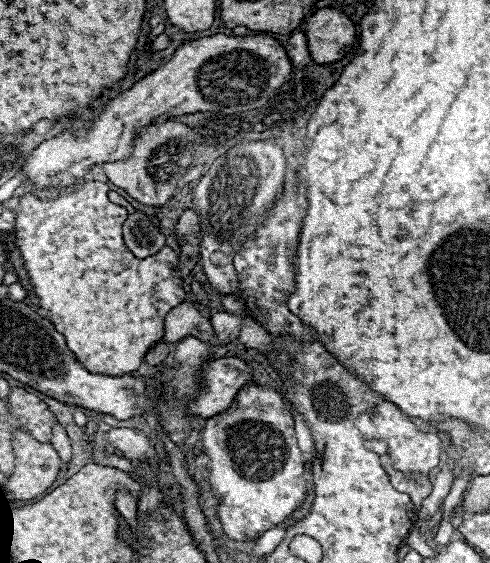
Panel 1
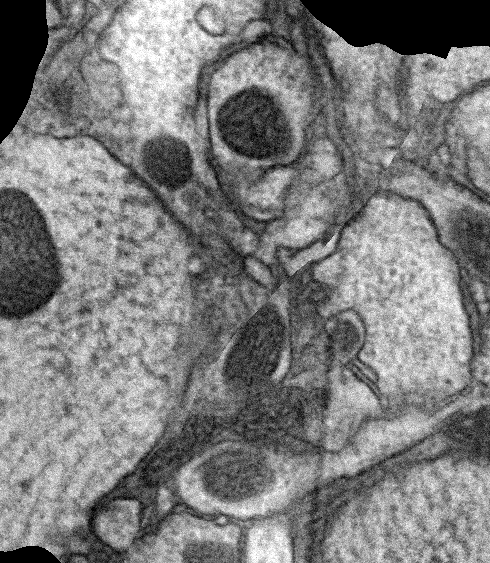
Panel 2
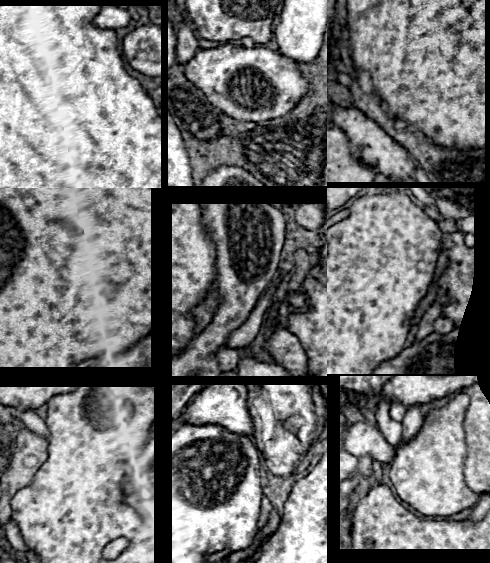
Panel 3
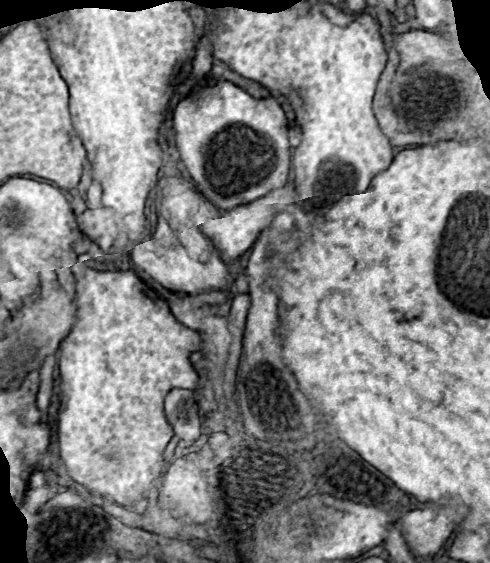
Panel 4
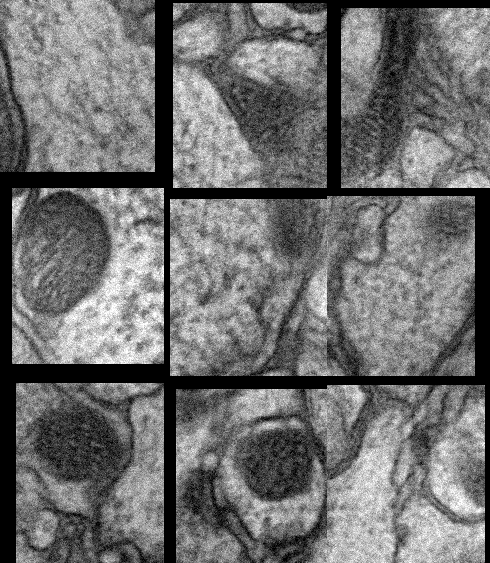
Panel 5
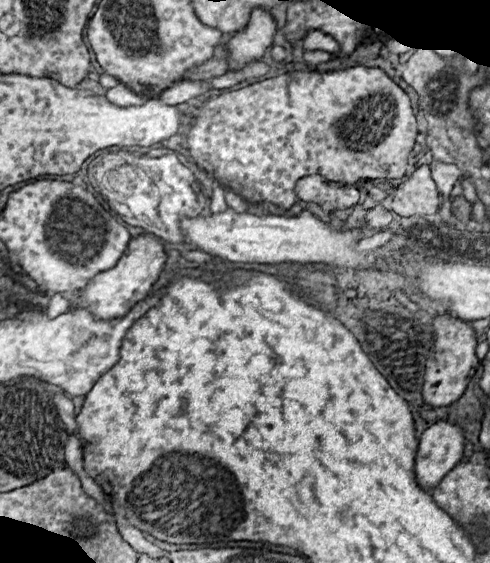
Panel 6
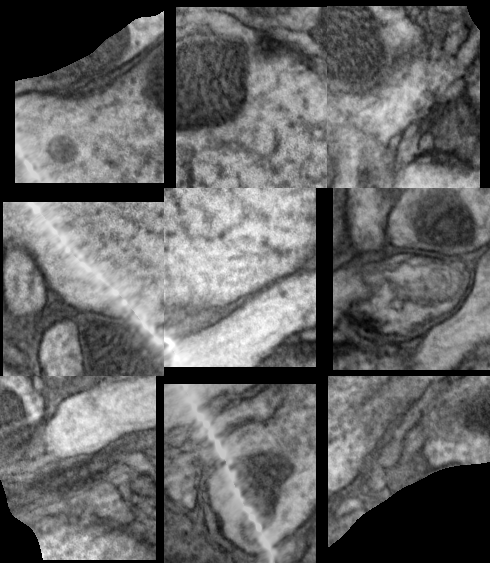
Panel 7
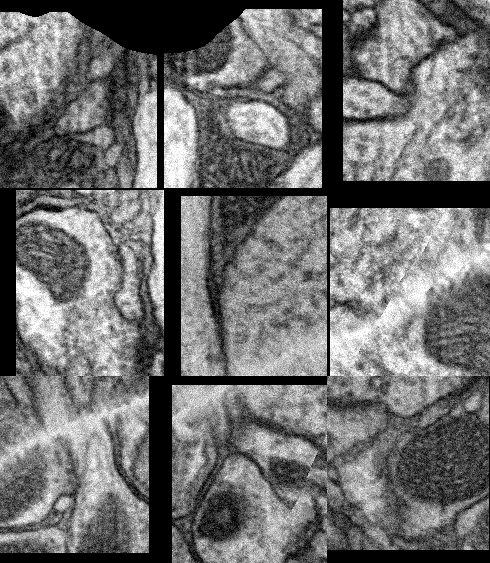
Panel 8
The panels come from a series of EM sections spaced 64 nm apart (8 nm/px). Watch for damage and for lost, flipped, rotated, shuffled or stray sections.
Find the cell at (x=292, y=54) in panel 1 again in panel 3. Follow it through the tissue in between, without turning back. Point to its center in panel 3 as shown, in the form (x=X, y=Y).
(x=185, y=47)

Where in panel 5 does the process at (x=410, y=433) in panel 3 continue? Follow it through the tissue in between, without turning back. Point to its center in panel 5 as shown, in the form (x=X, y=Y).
(x=453, y=403)

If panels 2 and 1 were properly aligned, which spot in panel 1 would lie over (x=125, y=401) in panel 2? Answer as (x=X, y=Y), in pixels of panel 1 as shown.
(x=343, y=158)

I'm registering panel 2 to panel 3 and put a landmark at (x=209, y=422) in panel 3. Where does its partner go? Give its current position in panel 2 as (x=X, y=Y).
(x=246, y=172)

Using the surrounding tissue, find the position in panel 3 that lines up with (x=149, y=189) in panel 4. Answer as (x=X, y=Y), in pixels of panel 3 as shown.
(x=303, y=479)

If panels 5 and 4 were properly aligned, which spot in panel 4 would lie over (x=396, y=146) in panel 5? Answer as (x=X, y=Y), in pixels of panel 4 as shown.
(x=214, y=497)

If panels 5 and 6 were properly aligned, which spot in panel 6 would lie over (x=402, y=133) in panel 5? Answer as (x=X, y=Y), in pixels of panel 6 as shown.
(x=425, y=222)

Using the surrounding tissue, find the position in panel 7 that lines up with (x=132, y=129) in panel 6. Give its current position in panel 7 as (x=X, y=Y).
(x=455, y=332)

